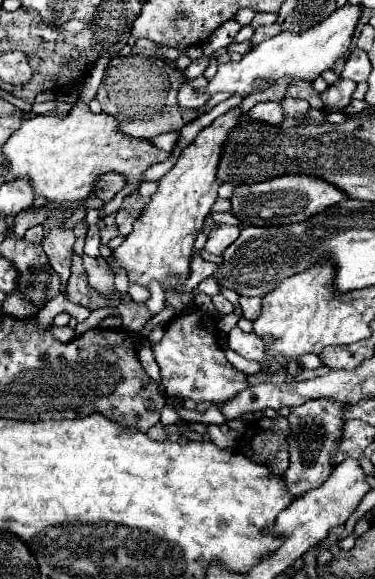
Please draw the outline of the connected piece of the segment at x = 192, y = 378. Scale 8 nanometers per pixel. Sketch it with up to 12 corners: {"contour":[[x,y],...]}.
{"contour":[[203,311],[151,345],[169,397],[225,403],[247,375]]}

